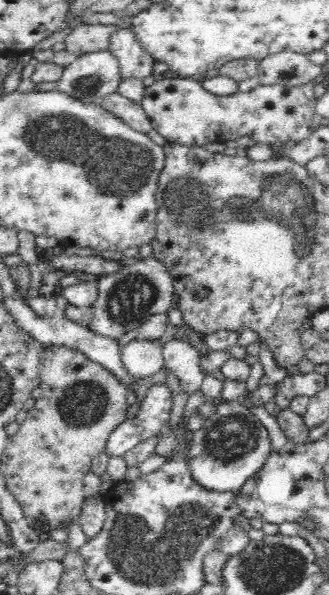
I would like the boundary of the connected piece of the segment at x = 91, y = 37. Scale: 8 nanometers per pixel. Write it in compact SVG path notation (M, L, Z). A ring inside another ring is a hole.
M79 25L65 37L65 50L77 55L109 50L110 35L114 29L113 25Z

